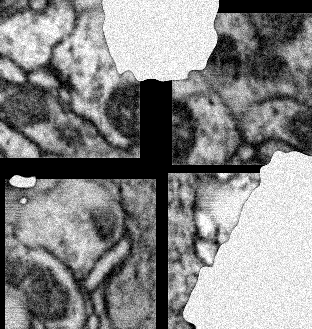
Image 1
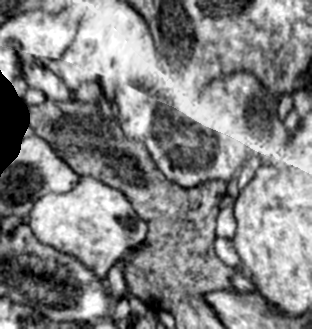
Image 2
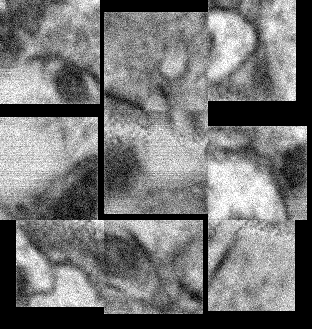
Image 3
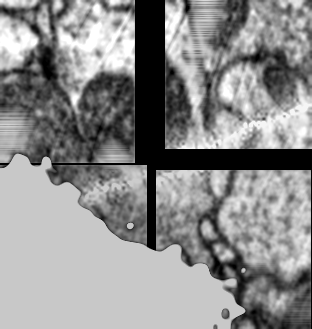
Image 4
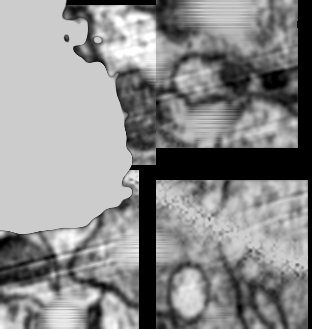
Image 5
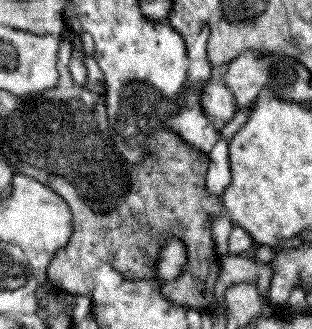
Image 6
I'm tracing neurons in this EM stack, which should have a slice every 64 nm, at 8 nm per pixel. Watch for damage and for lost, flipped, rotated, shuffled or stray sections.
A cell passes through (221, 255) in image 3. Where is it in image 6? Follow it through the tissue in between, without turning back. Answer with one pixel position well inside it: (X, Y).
(219, 176)

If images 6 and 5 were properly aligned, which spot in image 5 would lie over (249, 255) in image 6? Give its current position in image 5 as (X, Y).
(265, 286)

